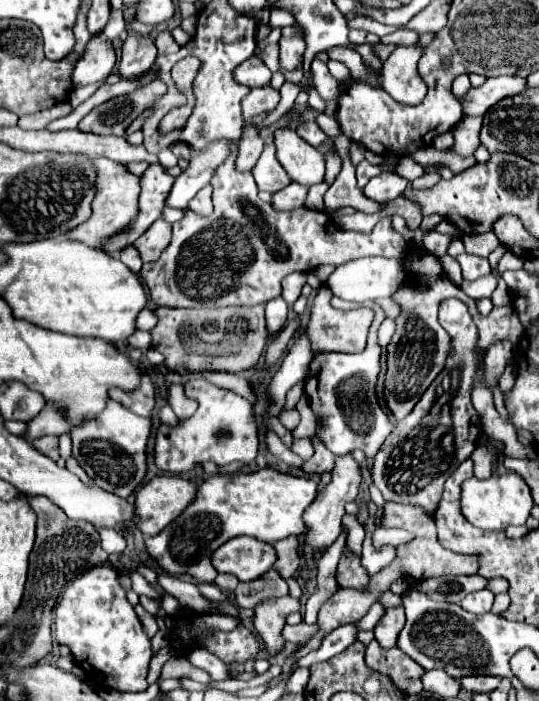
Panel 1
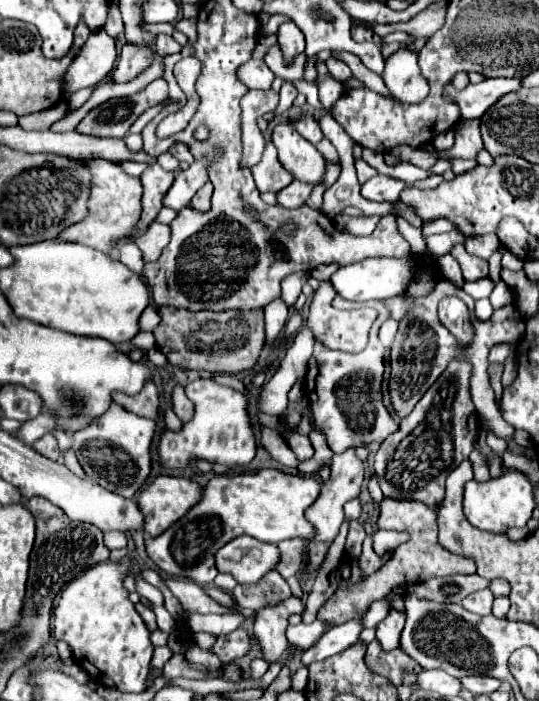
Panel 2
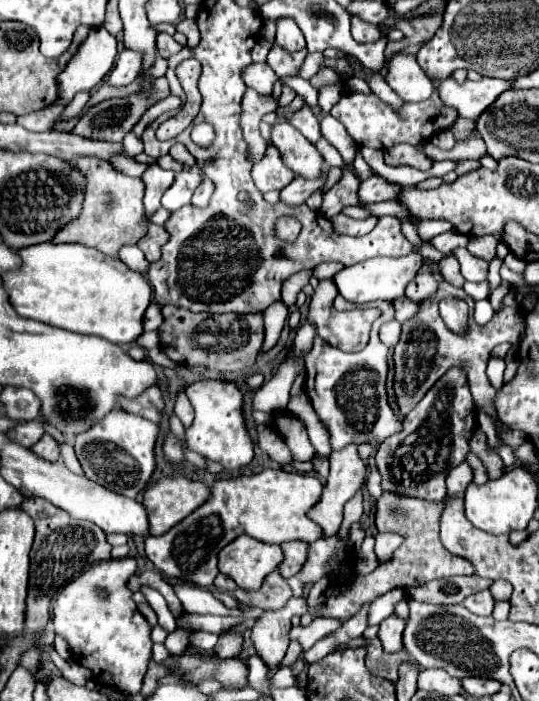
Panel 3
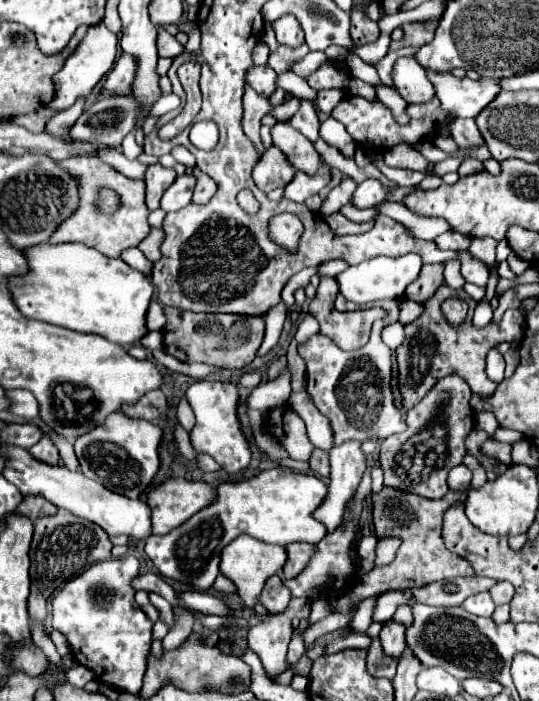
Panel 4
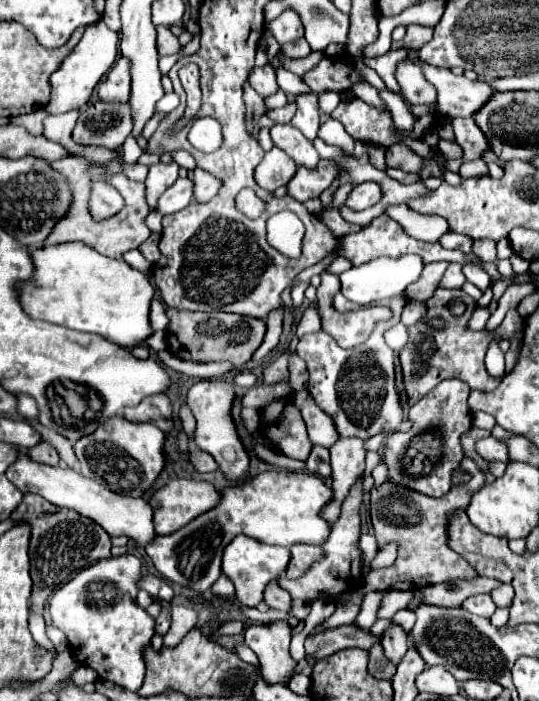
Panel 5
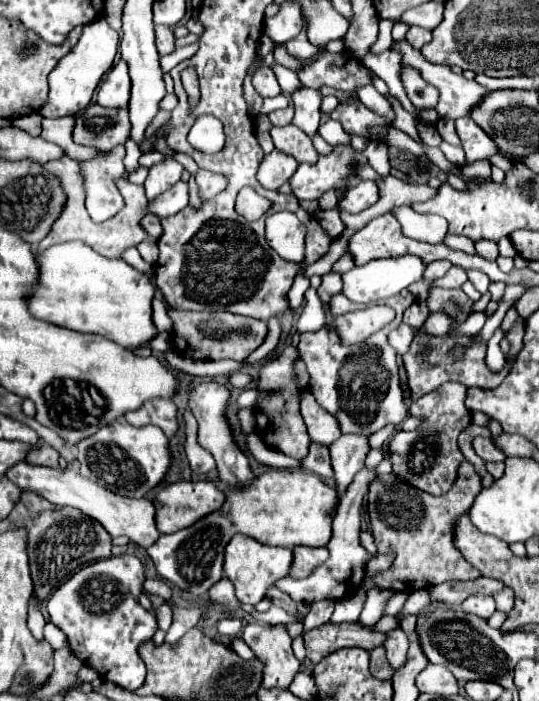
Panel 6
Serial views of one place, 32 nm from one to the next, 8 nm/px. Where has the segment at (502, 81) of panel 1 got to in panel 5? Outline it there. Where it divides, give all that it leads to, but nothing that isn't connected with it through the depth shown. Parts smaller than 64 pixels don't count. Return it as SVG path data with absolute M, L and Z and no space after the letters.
M408 50L406 60L418 64L424 72L424 78L436 86L438 104L436 110L446 118L468 118L488 96L492 96L492 88L478 80L468 80L466 76L456 76L448 68L436 68L418 58L414 50Z

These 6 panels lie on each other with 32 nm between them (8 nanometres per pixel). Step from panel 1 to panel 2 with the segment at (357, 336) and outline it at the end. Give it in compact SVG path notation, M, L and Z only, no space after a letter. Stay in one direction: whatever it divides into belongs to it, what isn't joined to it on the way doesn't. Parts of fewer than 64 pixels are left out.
M320 282L318 290L314 292L314 298L310 302L310 314L308 314L308 326L314 332L314 338L320 340L328 348L336 350L364 350L368 342L368 332L372 322L376 320L378 312L374 308L358 308L358 310L336 310L332 306L332 300L336 296L336 290L332 288L332 282Z

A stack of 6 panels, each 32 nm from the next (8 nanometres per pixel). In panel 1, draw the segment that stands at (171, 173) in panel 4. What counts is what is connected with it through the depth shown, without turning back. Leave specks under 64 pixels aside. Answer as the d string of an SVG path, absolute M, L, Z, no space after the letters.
M160 164L148 166L148 170L142 174L142 194L140 194L140 214L138 220L132 222L132 230L122 232L112 244L108 244L106 252L114 254L120 252L124 246L132 244L144 230L150 228L152 222L156 222L164 208L164 196L168 196L168 188L172 188L172 176L166 174L166 170Z

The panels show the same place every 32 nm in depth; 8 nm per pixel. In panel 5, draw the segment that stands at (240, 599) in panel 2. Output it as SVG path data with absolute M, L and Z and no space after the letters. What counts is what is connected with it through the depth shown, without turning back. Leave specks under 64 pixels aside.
M276 580L266 588L264 600L268 600L268 606L270 606L270 608L278 608L278 610L286 610L286 612L292 610L292 600L290 600L288 592L284 592L284 590L278 586Z

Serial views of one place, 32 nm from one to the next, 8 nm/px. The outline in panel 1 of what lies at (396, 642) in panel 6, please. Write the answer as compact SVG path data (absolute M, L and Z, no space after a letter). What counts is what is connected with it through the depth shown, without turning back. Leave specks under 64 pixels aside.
M388 608L384 618L376 624L374 634L382 648L394 648L402 628L404 628L404 608Z

